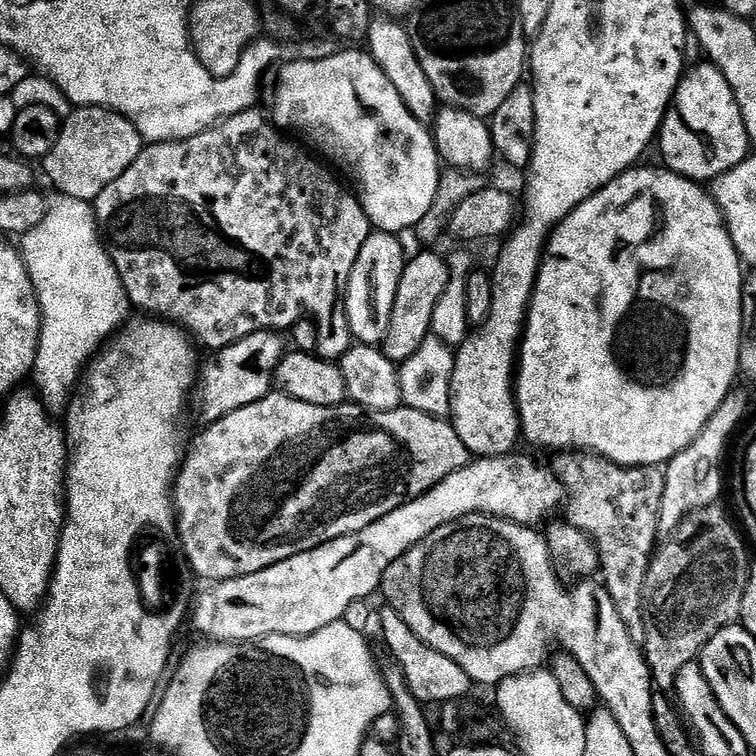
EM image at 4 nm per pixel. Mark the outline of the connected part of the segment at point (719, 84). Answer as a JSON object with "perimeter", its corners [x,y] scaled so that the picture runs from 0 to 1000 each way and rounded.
{"perimeter":[[[931,82],[922,90],[911,89],[899,102],[894,120],[886,134],[886,142],[880,147],[870,176],[870,192],[878,200],[882,221],[909,238],[933,241],[931,238],[951,239],[966,225],[971,225],[992,205],[992,187],[979,142],[974,138],[974,127],[952,97],[951,90],[940,82]]]}

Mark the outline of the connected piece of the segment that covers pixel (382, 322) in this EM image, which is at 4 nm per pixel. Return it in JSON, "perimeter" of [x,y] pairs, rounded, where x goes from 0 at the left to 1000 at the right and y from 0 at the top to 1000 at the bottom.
{"perimeter":[[[493,306],[484,315],[474,336],[474,347],[468,347],[468,357],[454,382],[452,406],[460,418],[466,443],[478,456],[501,456],[512,440],[522,389],[537,348],[534,323],[529,316],[528,311],[516,307]]]}

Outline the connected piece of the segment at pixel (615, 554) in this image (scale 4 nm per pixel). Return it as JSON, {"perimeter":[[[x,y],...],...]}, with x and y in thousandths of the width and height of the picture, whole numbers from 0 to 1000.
{"perimeter":[[[746,595],[737,603],[741,604],[728,619],[749,657],[750,692],[778,705],[779,710],[795,709],[804,714],[804,720],[794,725],[796,772],[811,792],[831,839],[849,854],[854,841],[851,782],[870,714],[880,626],[868,616],[813,614],[811,608],[772,595]]]}

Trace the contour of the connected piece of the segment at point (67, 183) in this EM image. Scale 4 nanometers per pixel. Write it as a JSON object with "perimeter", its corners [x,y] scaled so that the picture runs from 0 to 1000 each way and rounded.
{"perimeter":[[[106,140],[91,147],[87,157],[78,165],[74,189],[65,198],[62,206],[57,208],[56,217],[63,226],[70,246],[75,249],[75,255],[122,267],[142,243],[151,241],[151,235],[156,235],[172,221],[177,209],[183,209],[188,194],[188,181],[180,168],[164,152],[156,146],[146,143]]]}

